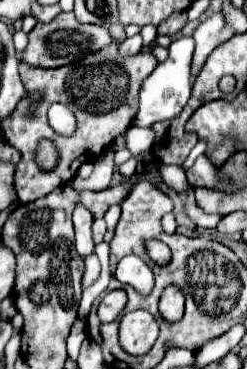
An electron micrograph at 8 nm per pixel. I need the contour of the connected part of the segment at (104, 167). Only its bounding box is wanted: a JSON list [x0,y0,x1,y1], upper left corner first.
[81,155,115,191]

